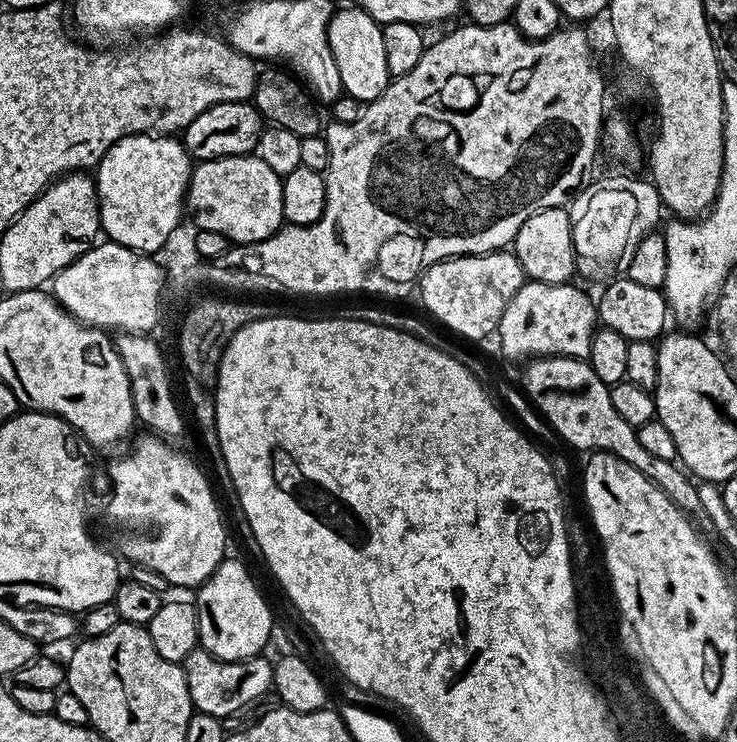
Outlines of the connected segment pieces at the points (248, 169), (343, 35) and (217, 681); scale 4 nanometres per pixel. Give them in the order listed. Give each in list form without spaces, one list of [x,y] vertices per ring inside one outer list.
[[[255,154],[201,160],[188,183],[186,212],[201,232],[222,234],[236,246],[269,240],[285,223],[282,210],[283,179]]]
[[[349,6],[333,11],[328,19],[328,41],[338,62],[338,78],[342,78],[342,89],[347,95],[361,102],[371,102],[387,90],[390,83],[384,30],[376,19],[358,7]]]
[[[199,646],[190,650],[190,654],[186,654],[182,662],[182,667],[186,674],[186,686],[190,690],[193,709],[202,714],[223,718],[263,701],[263,696],[273,691],[274,664],[266,657],[267,655],[261,654],[251,656],[249,660],[220,660]]]

